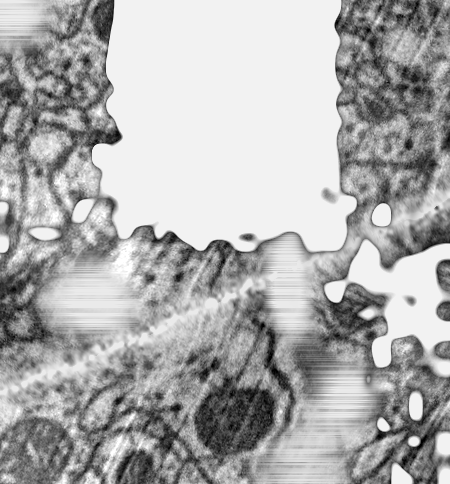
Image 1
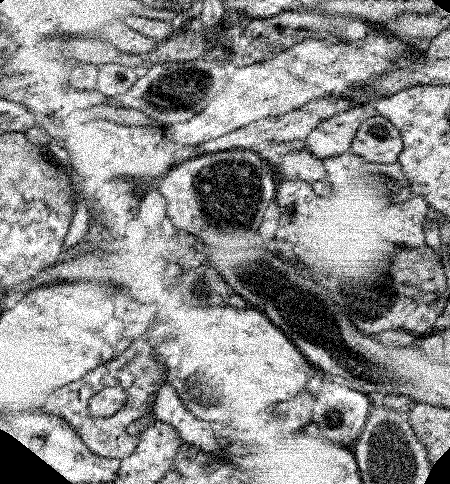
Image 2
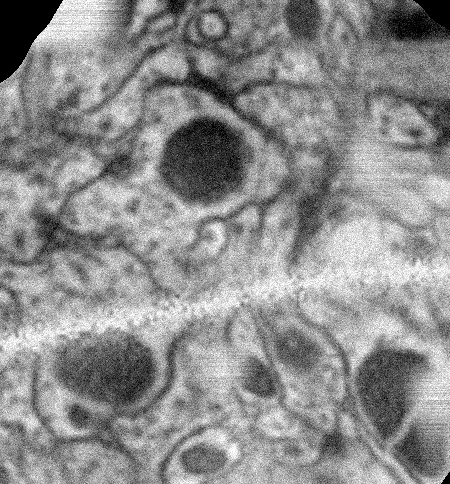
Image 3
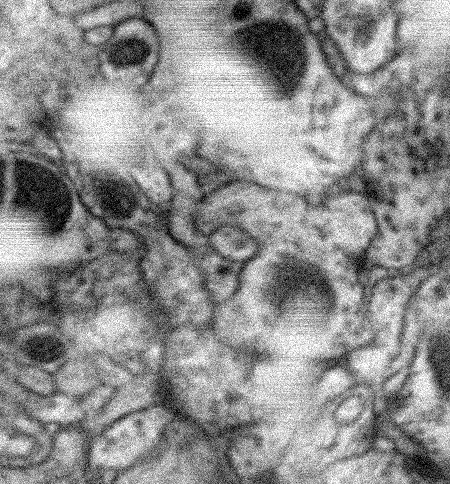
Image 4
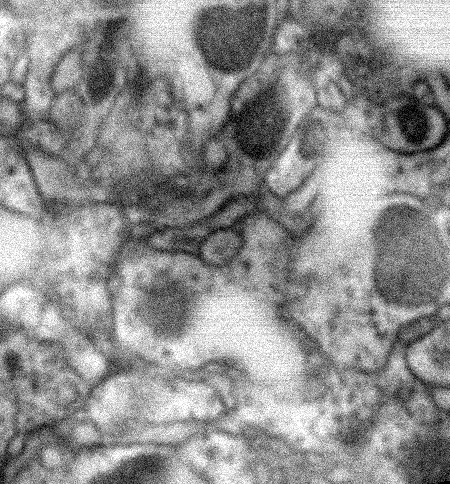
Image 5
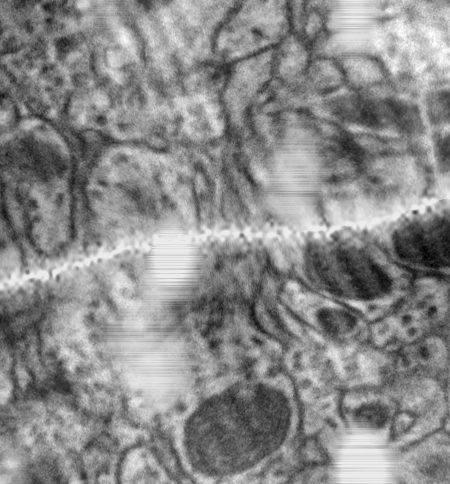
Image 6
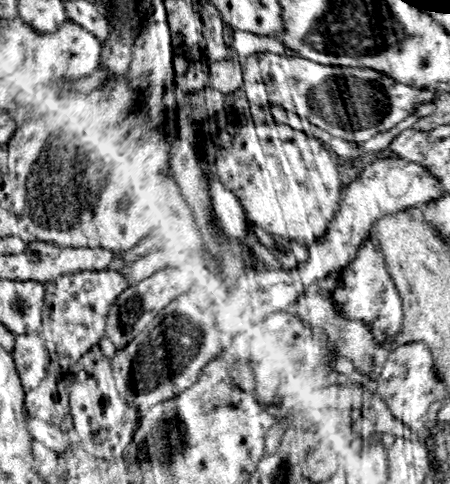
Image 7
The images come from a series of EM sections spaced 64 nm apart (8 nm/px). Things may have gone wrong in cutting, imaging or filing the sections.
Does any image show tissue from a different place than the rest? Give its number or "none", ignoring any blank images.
2

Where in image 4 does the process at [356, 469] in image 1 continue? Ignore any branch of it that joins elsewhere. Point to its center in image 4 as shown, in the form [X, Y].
[120, 11]

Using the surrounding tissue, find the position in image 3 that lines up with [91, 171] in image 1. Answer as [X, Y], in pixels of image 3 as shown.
[179, 107]

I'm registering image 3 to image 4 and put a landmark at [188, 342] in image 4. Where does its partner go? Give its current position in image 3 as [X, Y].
[308, 179]

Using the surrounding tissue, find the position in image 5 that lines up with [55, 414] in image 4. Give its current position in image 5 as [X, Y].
[32, 96]

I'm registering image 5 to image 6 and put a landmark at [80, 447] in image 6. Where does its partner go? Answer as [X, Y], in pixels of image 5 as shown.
[410, 422]

